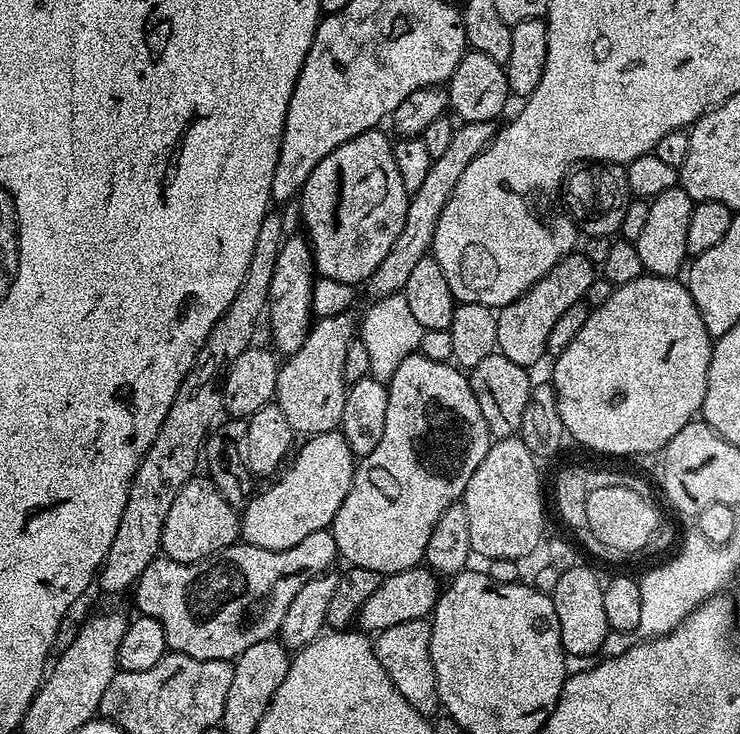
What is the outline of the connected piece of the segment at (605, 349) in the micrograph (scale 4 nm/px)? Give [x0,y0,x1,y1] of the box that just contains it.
[550,274,714,456]

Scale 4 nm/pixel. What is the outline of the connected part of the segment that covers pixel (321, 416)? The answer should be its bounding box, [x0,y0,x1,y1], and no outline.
[274,311,358,437]

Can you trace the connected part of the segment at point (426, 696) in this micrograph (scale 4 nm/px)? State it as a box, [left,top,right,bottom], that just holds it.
[374,619,442,718]

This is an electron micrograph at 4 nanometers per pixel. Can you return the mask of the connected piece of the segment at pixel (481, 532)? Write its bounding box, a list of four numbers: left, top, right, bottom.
[462,435,545,562]

